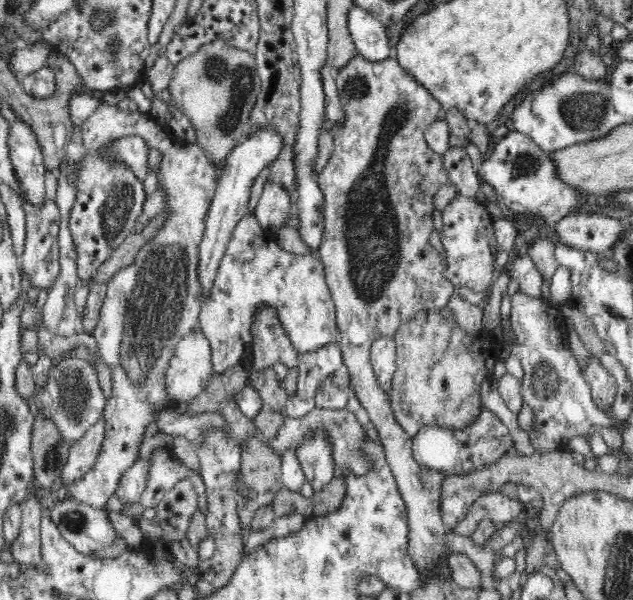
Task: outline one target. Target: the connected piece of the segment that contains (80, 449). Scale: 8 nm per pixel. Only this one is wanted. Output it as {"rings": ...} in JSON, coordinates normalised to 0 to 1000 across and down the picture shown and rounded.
{"rings":[[[163,692],[156,698],[156,705],[152,705],[122,738],[111,743],[103,777],[95,787],[101,807],[115,807],[118,800],[131,797],[152,772],[169,720]]]}

